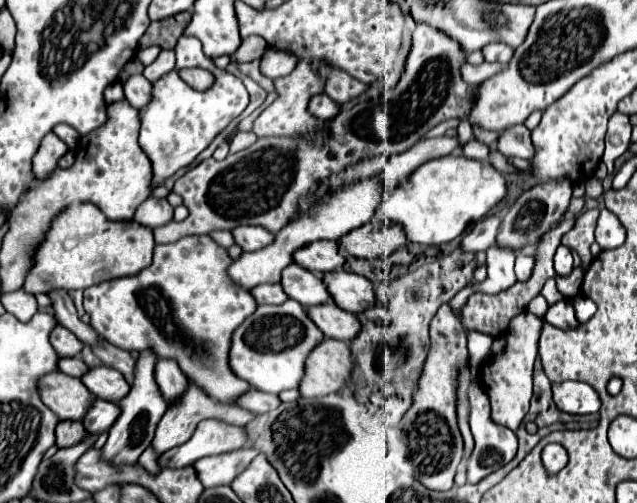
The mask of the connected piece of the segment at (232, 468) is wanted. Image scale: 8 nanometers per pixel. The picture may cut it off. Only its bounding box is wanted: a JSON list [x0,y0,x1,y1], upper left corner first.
[193,449,257,487]

